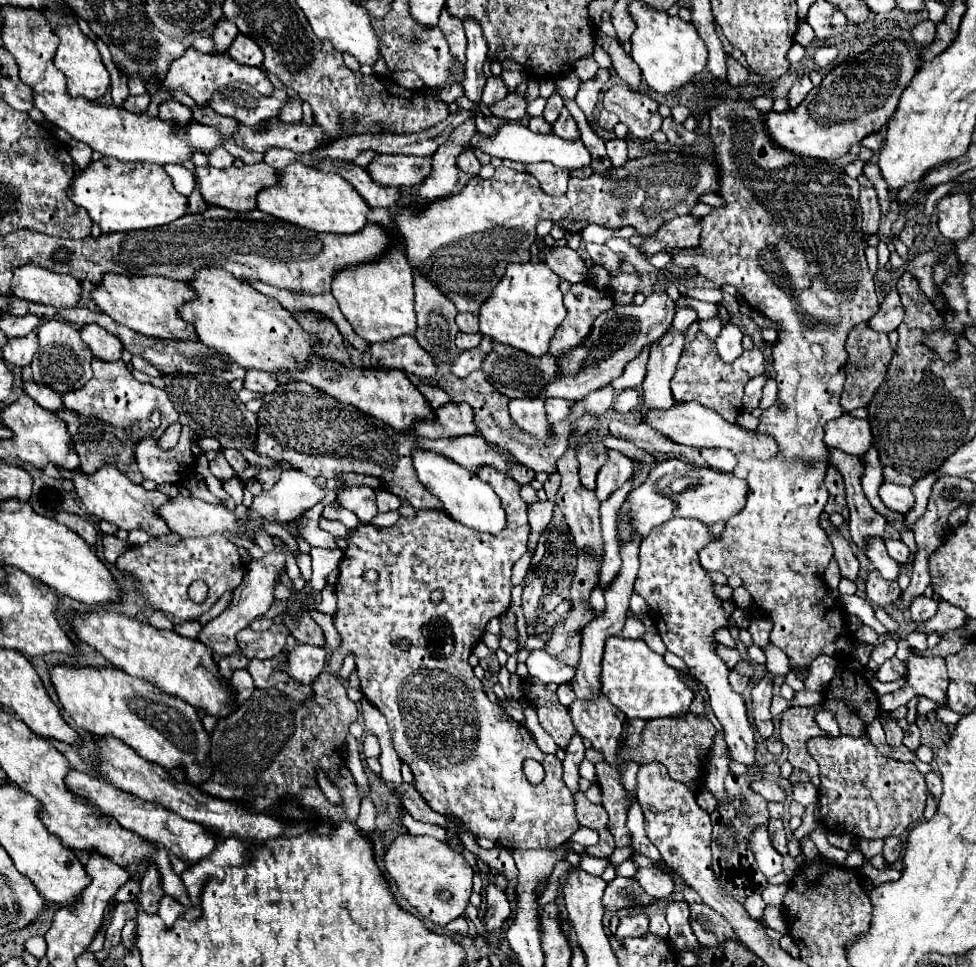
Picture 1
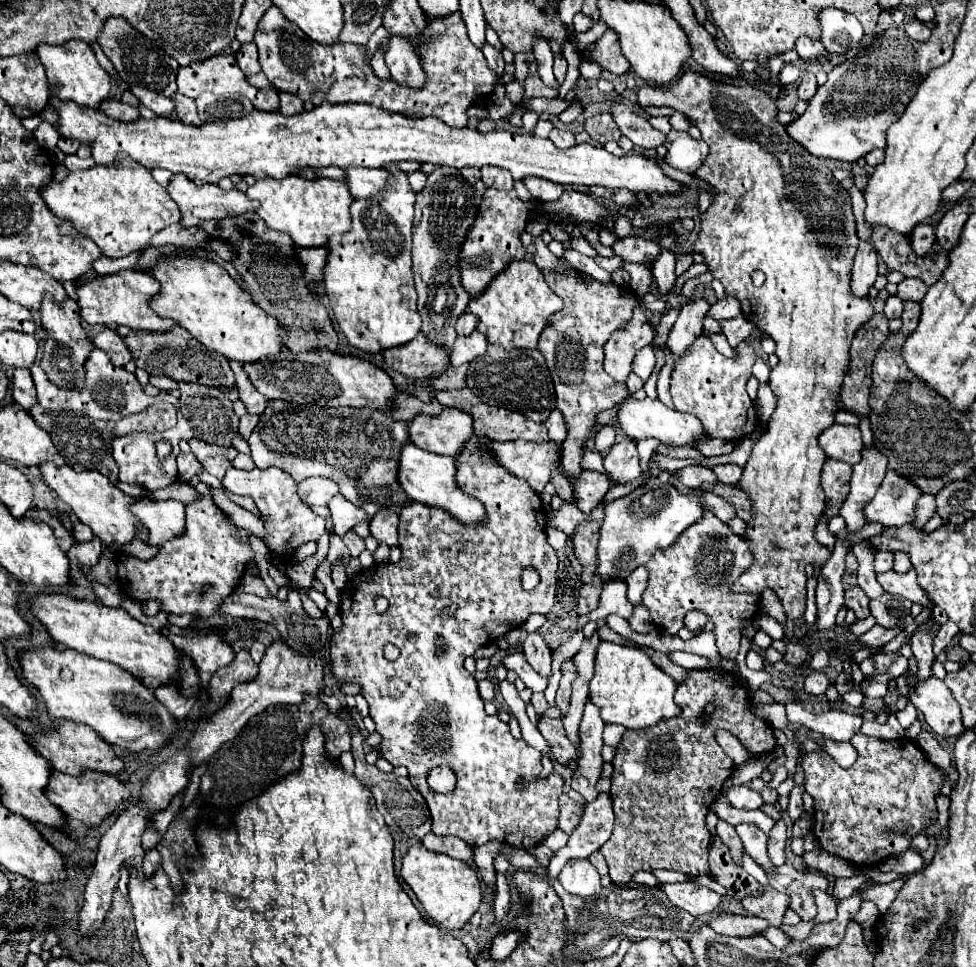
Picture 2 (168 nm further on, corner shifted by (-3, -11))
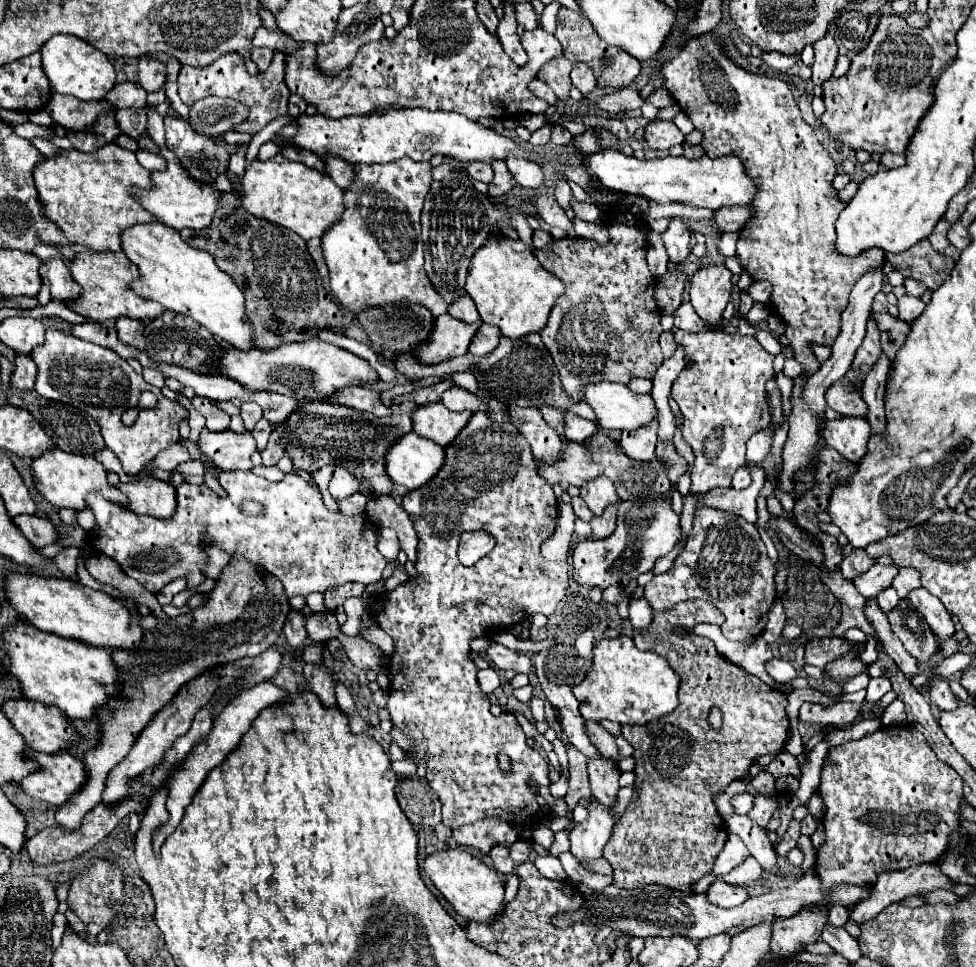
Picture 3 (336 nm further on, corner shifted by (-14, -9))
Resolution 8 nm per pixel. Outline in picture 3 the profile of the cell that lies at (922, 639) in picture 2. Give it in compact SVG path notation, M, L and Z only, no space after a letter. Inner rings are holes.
M933 677L929 681L929 697L941 711L955 711L957 709L957 697L951 691L947 679Z

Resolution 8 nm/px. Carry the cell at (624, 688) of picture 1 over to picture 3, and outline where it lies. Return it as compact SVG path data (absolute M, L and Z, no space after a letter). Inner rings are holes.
M621 635L617 639L601 639L595 643L591 671L579 685L575 685L573 695L579 701L579 711L587 721L611 719L621 725L647 725L647 721L659 719L679 705L677 689L679 677L675 677L663 657L637 649L631 637Z

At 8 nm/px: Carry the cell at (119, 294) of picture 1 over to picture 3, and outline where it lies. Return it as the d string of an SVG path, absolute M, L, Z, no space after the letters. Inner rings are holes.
M99 251L99 253L79 253L73 261L71 261L71 275L73 279L81 285L83 293L77 299L65 301L65 307L69 307L71 311L91 319L91 321L107 321L107 319L117 319L119 315L127 315L133 319L141 319L141 321L149 321L155 319L159 315L165 313L163 305L147 301L143 297L139 297L129 283L139 275L135 265L131 261L127 261L127 255L123 251L113 253L113 251Z

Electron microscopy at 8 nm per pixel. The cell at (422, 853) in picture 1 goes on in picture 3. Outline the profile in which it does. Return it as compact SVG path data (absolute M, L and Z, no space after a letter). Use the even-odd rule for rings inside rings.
M445 849L429 855L423 863L423 869L461 917L479 923L491 923L501 915L505 905L505 887L501 883L501 875L495 869L489 869L479 857L473 857L463 849Z

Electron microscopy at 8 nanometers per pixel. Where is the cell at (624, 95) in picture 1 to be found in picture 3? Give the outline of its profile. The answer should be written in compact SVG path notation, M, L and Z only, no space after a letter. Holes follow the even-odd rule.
M653 121L645 127L645 143L655 151L667 151L673 145L681 145L685 135L673 121Z

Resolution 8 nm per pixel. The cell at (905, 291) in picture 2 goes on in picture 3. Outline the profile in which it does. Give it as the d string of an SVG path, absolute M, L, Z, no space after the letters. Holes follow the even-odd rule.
M907 277L907 279L905 279L903 287L905 287L907 295L913 295L913 297L921 297L921 295L927 291L927 287L925 287L921 281L917 281L917 279L911 279L911 277Z

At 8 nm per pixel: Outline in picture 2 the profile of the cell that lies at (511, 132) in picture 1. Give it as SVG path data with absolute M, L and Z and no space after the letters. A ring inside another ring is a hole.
M56 95L50 97L50 107L56 109L58 121L54 121L56 131L62 137L70 137L80 141L82 145L90 145L92 157L100 165L116 163L120 153L130 155L134 161L148 169L170 169L172 173L182 173L188 179L196 179L198 183L218 183L222 177L230 175L252 175L254 179L282 179L290 173L300 173L306 167L330 167L336 165L340 169L348 169L350 165L360 167L382 167L384 163L398 163L398 161L418 161L418 163L432 163L432 165L448 165L448 167L484 167L494 165L500 169L506 169L512 173L514 179L526 179L526 177L540 177L562 185L602 185L608 189L630 189L634 193L644 191L648 195L678 195L682 185L678 181L668 179L654 159L648 159L644 155L624 155L614 157L604 147L594 147L588 143L574 145L570 149L558 149L550 139L542 139L536 135L518 135L510 131L492 131L492 133L480 133L468 127L448 127L446 123L440 123L440 119L410 119L400 113L390 113L384 109L376 109L372 105L364 103L322 103L320 107L314 107L312 111L302 111L292 117L284 117L278 111L266 113L266 111L254 111L242 119L230 119L230 121L218 121L218 123L204 123L200 127L186 125L182 121L170 121L170 119L138 119L132 123L110 119L98 109L84 109L72 101L62 101Z

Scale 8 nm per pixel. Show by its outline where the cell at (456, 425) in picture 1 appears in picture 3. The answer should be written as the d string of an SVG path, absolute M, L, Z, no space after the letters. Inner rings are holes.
M443 403L421 405L413 411L413 431L423 435L441 447L463 429L463 425L471 419L469 411L449 411Z

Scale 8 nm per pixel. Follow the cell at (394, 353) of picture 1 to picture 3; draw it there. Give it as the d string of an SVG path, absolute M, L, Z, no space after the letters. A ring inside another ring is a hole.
M449 313L439 315L435 323L435 333L431 333L431 341L419 349L419 363L433 365L441 361L449 361L467 353L475 331L483 325L483 321L465 323Z

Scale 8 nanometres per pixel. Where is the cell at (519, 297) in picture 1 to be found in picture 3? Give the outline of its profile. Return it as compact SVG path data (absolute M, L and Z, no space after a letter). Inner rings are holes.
M489 237L475 251L465 281L465 291L475 301L479 317L489 325L501 327L501 335L511 339L541 331L563 289L565 285L539 265L537 257L523 241L509 237Z

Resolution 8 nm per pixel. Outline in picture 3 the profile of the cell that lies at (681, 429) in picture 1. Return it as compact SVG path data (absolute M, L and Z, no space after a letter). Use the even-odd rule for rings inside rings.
M591 383L583 391L583 401L591 405L603 429L637 429L657 417L657 407L649 393L629 393L627 385L621 383Z

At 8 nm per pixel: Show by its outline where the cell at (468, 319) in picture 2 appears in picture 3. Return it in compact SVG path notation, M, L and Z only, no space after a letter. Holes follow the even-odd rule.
M461 295L457 301L453 301L449 305L449 315L461 319L461 321L467 321L467 323L473 323L479 319L477 315L477 309L475 309L475 303L471 301L469 295Z

